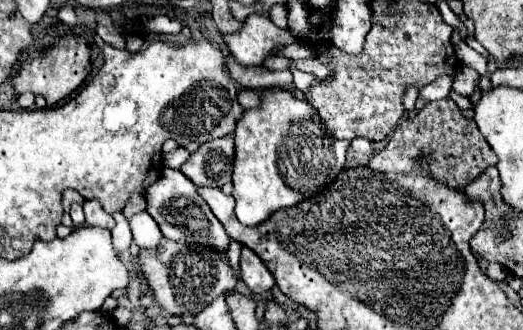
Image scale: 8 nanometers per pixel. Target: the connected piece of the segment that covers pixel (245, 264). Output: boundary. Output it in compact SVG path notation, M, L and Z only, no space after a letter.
M245 246L241 248L241 280L253 294L265 294L275 286L275 278L267 266Z

